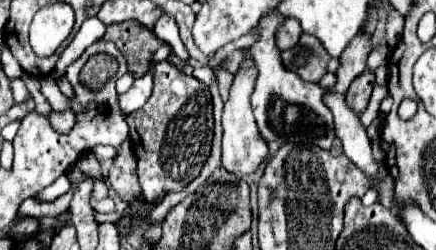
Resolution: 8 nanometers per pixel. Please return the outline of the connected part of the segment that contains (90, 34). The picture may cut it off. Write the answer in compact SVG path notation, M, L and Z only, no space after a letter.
M87 18L87 20L81 24L81 28L77 30L75 38L71 40L71 44L63 50L63 54L61 54L59 62L57 62L57 68L55 68L55 72L53 72L53 76L63 76L63 74L65 74L65 68L67 68L75 58L79 58L89 44L93 44L93 42L97 42L97 40L101 40L101 38L105 36L105 28L107 28L107 26L105 26L99 18Z

